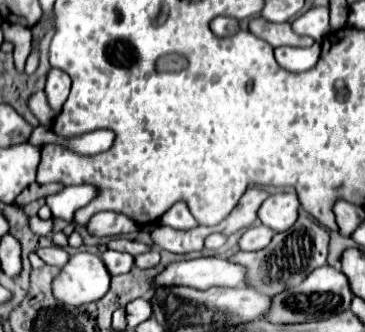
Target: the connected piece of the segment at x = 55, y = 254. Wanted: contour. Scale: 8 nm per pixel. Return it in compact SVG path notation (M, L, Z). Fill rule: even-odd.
M48 246L48 248L38 248L36 254L46 262L46 264L52 264L52 266L58 266L62 268L66 262L68 262L68 252L60 246Z

